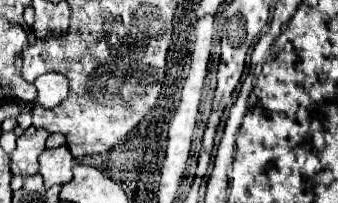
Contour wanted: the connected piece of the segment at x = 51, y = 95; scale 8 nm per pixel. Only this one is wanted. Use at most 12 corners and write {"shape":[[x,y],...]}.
{"shape":[[61,74],[35,80],[41,104],[53,108],[65,100],[69,80]]}

